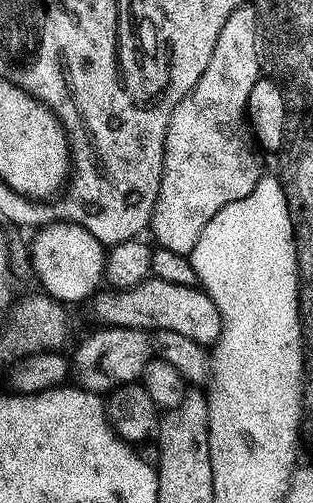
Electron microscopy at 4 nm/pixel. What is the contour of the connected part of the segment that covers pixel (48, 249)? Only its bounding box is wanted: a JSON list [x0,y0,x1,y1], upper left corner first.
[29,221,105,305]

